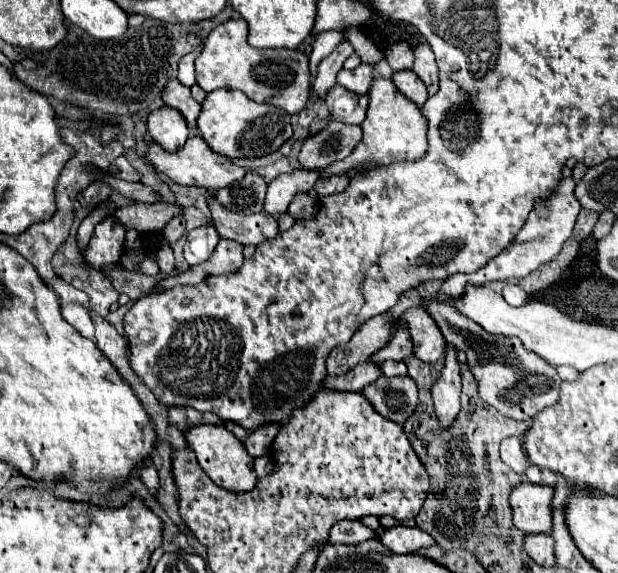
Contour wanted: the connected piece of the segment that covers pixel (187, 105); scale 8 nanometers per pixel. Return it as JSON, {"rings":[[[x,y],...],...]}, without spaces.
{"rings":[[[170,80],[162,92],[162,98],[164,98],[166,106],[178,110],[184,116],[184,120],[188,122],[188,126],[192,130],[196,130],[196,118],[200,116],[202,106],[190,96],[190,88],[182,86],[178,80]]]}

